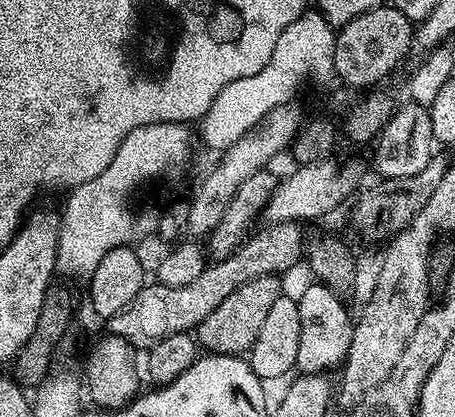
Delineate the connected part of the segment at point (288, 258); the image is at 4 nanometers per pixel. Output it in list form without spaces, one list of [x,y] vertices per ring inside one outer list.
[[[298,223],[272,224],[266,230],[268,232],[259,233],[255,240],[248,239],[236,248],[228,260],[217,260],[204,267],[203,273],[193,278],[189,285],[180,289],[144,291],[141,303],[147,307],[147,312],[139,312],[127,320],[132,334],[135,335],[134,343],[153,346],[173,334],[190,333],[198,329],[199,324],[205,322],[245,282],[253,282],[262,276],[284,274],[298,260],[300,263],[303,235]]]

